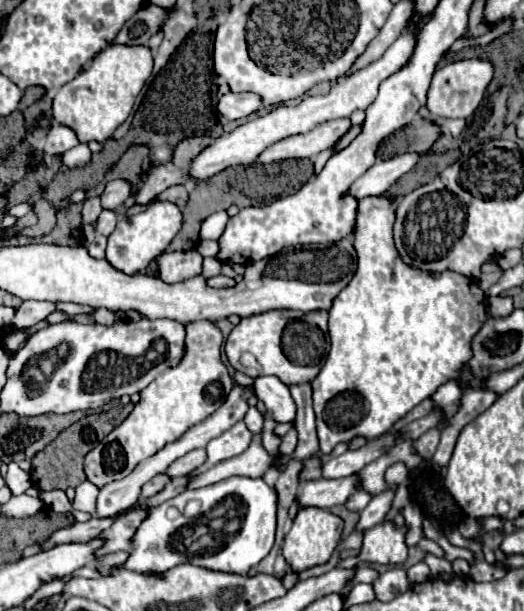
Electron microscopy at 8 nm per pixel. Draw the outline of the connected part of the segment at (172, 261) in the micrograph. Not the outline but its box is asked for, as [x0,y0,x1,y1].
[156,251,202,283]

